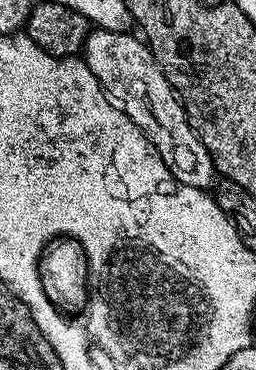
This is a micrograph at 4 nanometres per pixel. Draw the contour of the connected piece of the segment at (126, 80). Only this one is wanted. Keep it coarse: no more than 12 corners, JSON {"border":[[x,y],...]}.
{"border":[[93,28],[82,60],[170,175],[217,176],[147,44]]}

